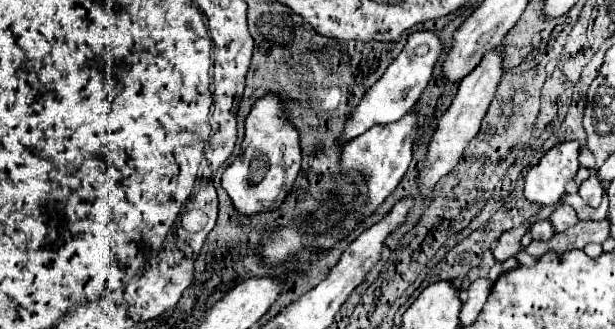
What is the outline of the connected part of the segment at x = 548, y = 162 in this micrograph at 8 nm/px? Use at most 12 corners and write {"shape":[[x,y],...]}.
{"shape":[[577,141],[559,143],[525,175],[525,199],[557,205],[579,169]]}

